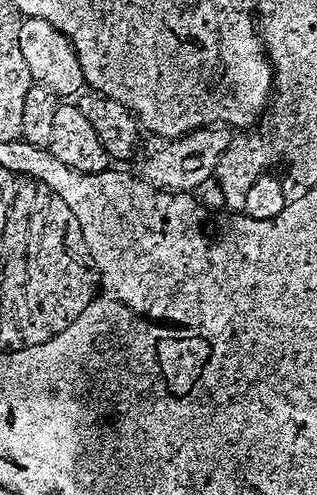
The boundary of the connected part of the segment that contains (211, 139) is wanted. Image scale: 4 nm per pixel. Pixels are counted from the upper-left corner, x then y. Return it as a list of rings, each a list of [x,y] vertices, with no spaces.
[[[226,125],[197,127],[196,130],[189,131],[187,135],[181,135],[179,139],[171,139],[158,145],[162,147],[156,148],[136,168],[136,174],[139,179],[159,191],[197,192],[196,189],[201,183],[209,184],[213,180],[216,165],[220,157],[224,157],[231,138],[231,128]]]

